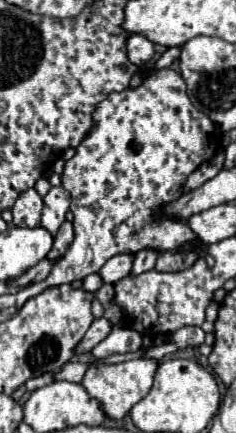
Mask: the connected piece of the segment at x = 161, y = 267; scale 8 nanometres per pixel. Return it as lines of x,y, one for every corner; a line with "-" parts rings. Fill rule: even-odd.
185,251
161,253
157,259
157,265
155,265
155,271
157,273
177,273
177,271
189,269
195,261
197,261
195,253
185,253

